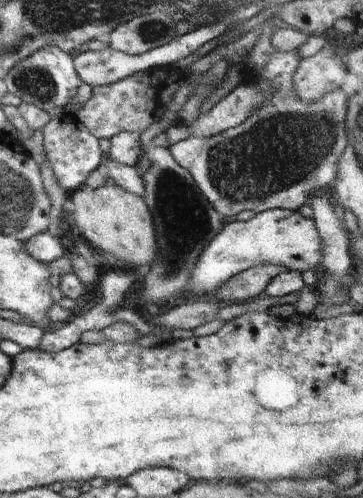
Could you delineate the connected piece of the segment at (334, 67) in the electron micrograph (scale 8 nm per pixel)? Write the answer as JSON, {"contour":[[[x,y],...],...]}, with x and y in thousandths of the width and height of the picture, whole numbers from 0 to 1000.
{"contour":[[[895,92],[887,102],[832,116],[807,153],[807,187],[829,201],[865,205],[950,167],[950,127],[937,92]]]}

